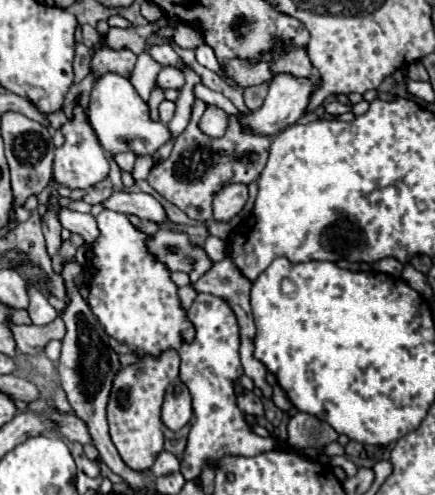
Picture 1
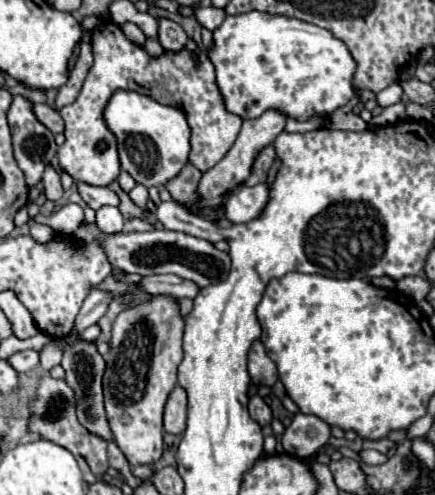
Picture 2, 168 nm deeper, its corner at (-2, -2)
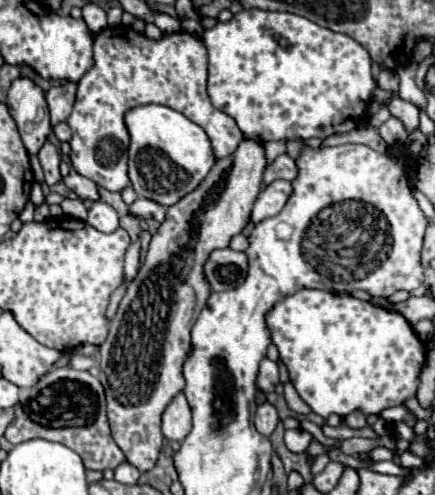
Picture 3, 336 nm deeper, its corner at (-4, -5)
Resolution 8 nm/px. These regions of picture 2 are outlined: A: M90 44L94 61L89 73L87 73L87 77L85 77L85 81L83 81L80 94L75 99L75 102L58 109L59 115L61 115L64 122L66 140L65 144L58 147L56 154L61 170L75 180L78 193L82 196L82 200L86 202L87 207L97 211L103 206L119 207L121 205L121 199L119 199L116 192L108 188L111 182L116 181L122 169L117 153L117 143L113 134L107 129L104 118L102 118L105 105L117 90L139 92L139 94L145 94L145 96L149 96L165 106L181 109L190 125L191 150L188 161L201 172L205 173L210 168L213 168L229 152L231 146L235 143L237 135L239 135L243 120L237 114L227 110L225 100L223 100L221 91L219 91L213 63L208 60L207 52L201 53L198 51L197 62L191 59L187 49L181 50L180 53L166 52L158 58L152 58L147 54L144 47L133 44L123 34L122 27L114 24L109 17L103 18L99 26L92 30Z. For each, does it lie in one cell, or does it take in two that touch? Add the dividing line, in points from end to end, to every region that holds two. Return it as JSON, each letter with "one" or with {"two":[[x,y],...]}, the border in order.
{"A":{"two":[[76,183],[83,181],[92,185],[107,187]]}}

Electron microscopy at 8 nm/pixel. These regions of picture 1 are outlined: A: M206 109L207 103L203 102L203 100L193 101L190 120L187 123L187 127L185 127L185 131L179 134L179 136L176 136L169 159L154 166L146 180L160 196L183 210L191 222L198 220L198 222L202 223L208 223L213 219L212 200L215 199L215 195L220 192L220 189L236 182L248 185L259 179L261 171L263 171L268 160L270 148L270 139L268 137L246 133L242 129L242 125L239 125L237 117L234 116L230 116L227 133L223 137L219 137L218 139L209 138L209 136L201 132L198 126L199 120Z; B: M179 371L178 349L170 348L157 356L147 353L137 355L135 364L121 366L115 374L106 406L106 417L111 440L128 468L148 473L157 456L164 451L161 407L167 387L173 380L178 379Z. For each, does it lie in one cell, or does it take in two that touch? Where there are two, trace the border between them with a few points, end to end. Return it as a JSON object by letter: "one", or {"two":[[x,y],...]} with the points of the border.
{"A":"one","B":"one"}

